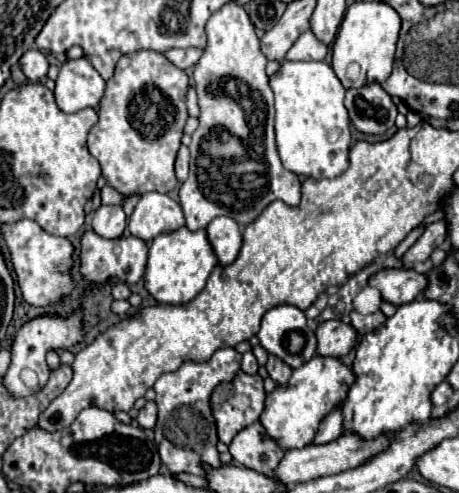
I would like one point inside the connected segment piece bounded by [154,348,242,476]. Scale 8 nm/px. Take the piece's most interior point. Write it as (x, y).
(183, 442)

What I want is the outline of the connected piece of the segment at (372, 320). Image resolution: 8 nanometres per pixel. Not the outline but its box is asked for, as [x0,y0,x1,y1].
[350,312,386,334]

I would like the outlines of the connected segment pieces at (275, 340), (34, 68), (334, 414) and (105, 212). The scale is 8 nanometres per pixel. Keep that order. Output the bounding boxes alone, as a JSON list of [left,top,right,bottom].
[[258,304,316,368],[20,48,48,82],[314,408,342,444],[92,206,126,238]]

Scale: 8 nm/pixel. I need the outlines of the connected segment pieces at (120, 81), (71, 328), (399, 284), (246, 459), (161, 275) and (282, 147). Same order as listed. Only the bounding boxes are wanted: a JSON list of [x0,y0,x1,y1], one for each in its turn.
[[88,50,188,196],[4,312,82,396],[368,268,426,306],[228,422,284,474],[144,228,218,304],[270,62,350,178]]

